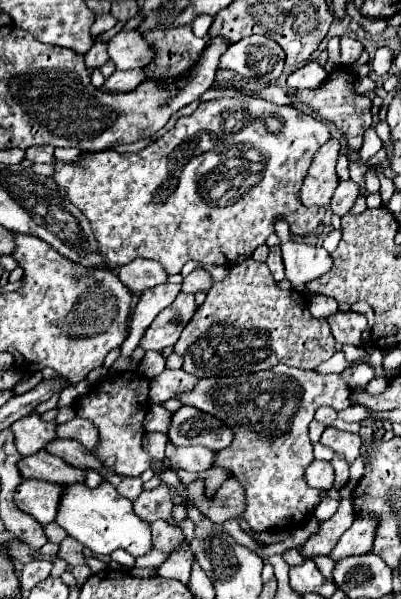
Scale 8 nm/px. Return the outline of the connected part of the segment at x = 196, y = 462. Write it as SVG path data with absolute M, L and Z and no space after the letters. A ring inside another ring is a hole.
M171 441L165 447L165 457L171 461L173 469L185 469L185 471L205 471L213 463L213 453L207 447L177 447Z

